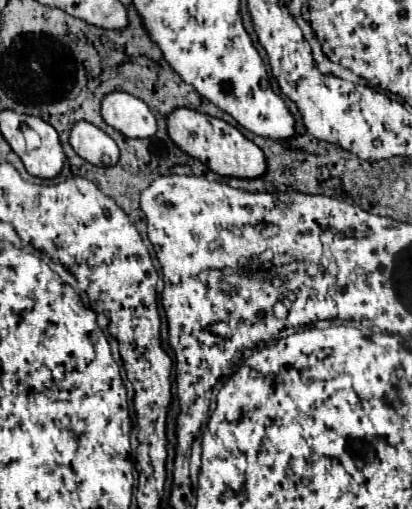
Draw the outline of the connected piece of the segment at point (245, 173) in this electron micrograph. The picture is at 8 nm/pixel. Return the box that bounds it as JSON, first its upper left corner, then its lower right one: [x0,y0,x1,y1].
[168,109,266,177]

